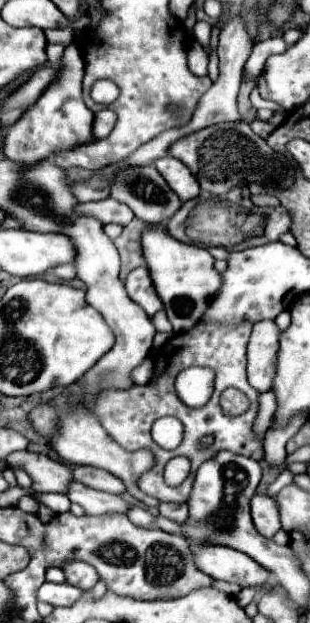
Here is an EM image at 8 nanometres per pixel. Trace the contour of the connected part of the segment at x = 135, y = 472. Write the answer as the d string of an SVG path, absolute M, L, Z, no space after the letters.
M73 407L67 411L67 415L61 419L59 423L59 433L51 439L51 445L53 449L57 451L57 455L63 459L63 461L72 465L93 465L93 467L101 467L105 471L109 471L111 475L119 477L127 489L127 493L131 493L135 499L143 501L147 507L157 507L159 501L145 495L139 487L137 487L137 481L143 473L151 471L155 467L155 455L149 451L149 449L139 449L139 451L125 451L121 449L113 439L111 435L99 425L99 421L95 419L93 413L89 411L81 411L81 407Z

